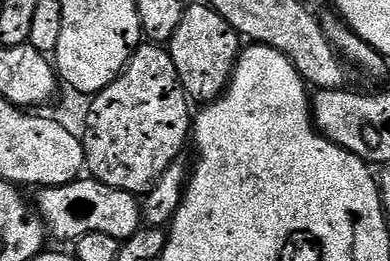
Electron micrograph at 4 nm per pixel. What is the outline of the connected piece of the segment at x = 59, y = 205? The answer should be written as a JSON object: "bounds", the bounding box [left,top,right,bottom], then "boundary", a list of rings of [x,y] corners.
{"bounds":[36,178,144,242],"boundary":[[[79,178],[59,188],[39,188],[36,196],[36,211],[53,239],[55,236],[58,240],[76,242],[84,234],[109,234],[124,241],[132,238],[144,224],[142,205],[135,193],[116,190],[93,178]]]}

